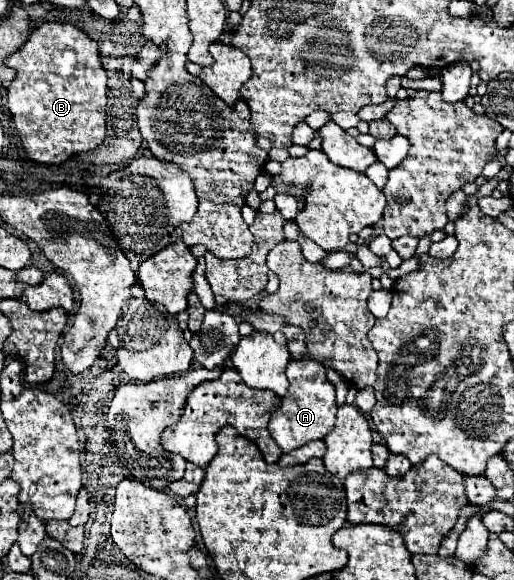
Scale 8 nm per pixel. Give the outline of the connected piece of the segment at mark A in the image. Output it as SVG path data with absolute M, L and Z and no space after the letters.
M313 359L289 361L287 365L289 393L283 397L279 409L269 419L269 433L283 453L289 453L309 441L323 439L335 427L335 387L325 377L325 367Z

